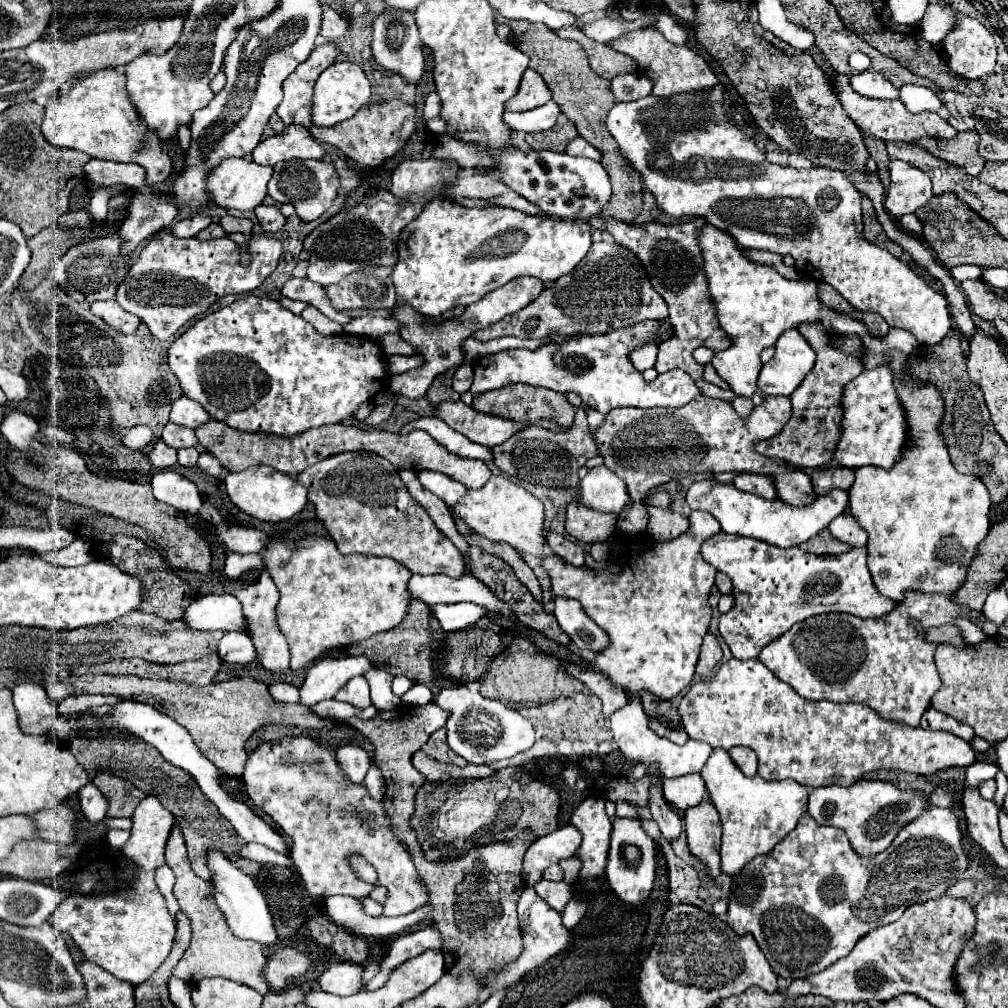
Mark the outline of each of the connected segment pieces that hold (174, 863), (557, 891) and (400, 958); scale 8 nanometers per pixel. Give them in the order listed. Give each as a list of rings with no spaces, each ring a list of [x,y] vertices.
[[[178,827],[172,829],[172,833],[168,837],[168,843],[166,843],[166,865],[176,875],[174,895],[180,903],[180,909],[192,921],[192,943],[186,949],[180,963],[172,969],[172,975],[178,977],[178,979],[184,979],[190,985],[196,983],[196,981],[202,981],[204,977],[228,977],[232,981],[244,983],[244,985],[260,991],[262,995],[266,995],[270,991],[270,987],[268,987],[266,979],[262,977],[264,975],[264,965],[266,965],[262,945],[256,943],[256,941],[238,939],[230,933],[226,921],[224,921],[224,915],[218,911],[216,901],[212,899],[212,885],[208,881],[196,877],[196,873],[192,873],[192,869],[188,865],[184,837],[182,837]]]
[[[542,879],[534,889],[536,889],[536,893],[538,893],[552,909],[556,909],[556,911],[564,911],[566,903],[568,903],[570,897],[572,897],[572,885],[568,885],[566,881],[554,883],[554,881]]]
[[[426,927],[422,931],[412,931],[412,933],[396,937],[388,947],[388,953],[386,953],[386,957],[382,961],[384,965],[380,967],[378,975],[368,983],[368,989],[380,989],[388,981],[388,977],[390,977],[392,969],[396,967],[396,963],[402,965],[404,961],[420,955],[426,949],[440,949],[442,941],[440,941],[438,935],[440,933],[436,929]]]

